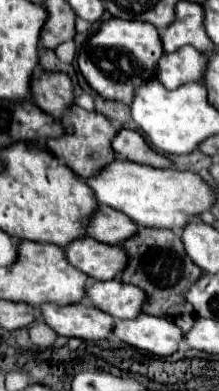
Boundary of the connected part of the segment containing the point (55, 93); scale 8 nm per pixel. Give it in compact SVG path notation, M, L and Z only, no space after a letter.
M41 73L31 81L31 97L39 109L53 119L61 119L65 109L73 105L73 83L65 73Z

